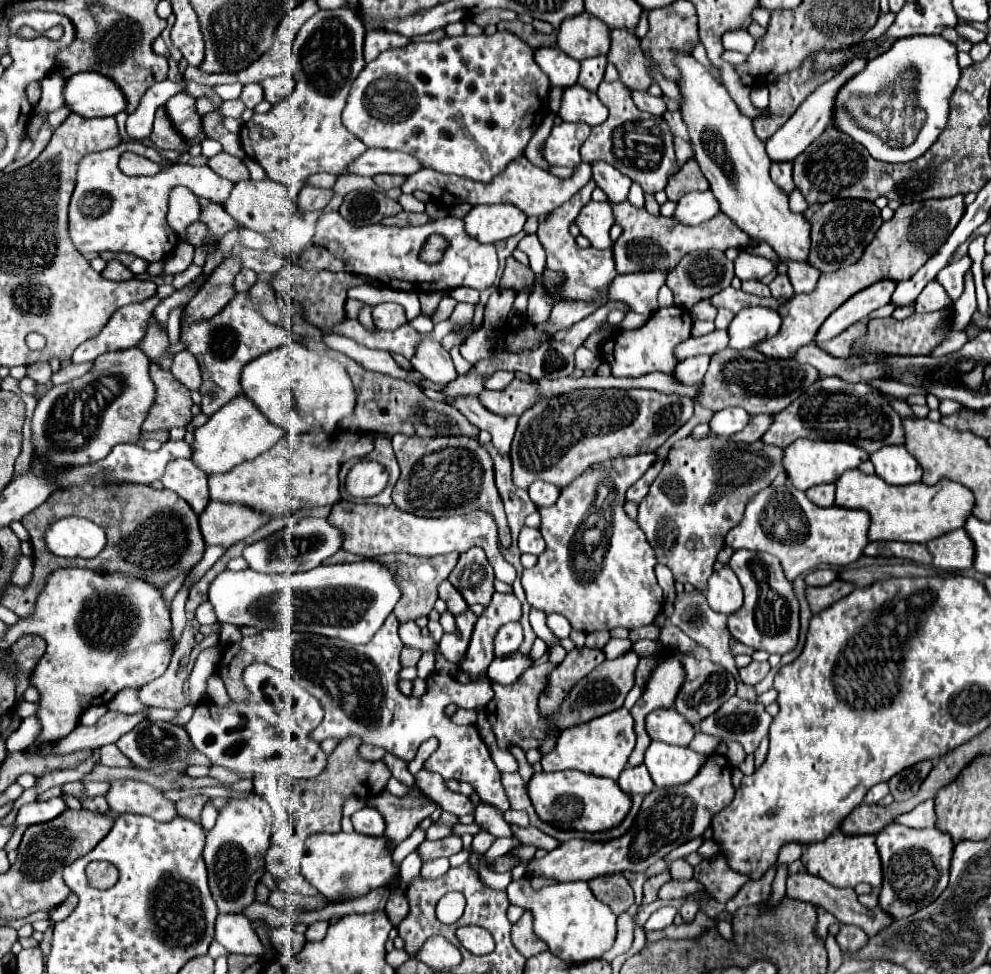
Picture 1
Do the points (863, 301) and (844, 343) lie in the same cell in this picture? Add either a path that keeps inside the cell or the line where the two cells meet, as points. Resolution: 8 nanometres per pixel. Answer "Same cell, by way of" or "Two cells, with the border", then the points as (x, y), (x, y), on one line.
Two cells, with the border (817, 343), (832, 340), (832, 338), (838, 337), (842, 332), (845, 332), (850, 326), (867, 320)

